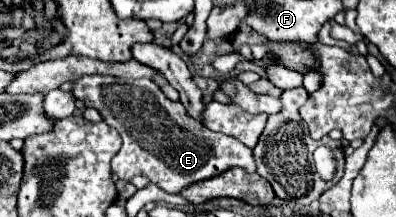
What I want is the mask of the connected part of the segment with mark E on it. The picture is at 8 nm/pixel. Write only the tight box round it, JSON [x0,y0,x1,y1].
[71,74,255,194]

